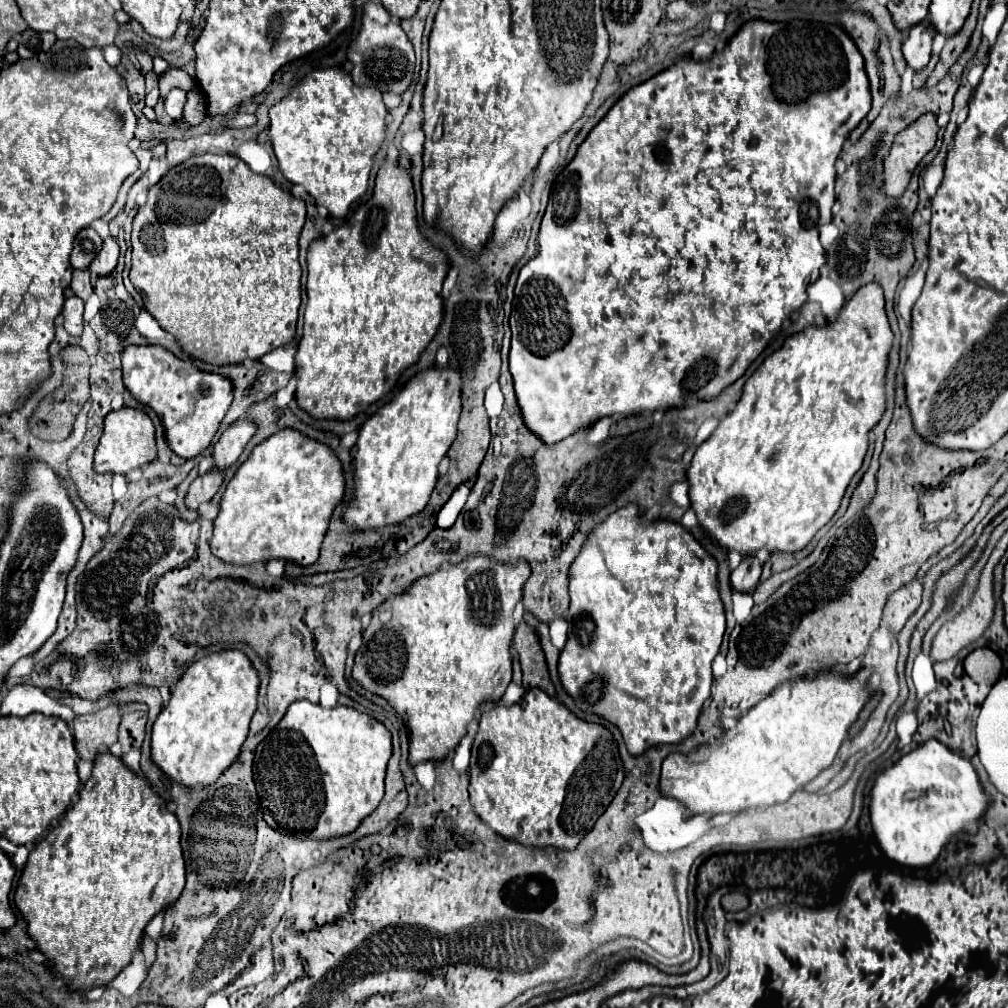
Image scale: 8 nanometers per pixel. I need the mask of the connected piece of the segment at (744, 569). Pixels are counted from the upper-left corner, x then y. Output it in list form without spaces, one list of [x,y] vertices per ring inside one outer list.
[[[745,555],[741,565],[731,573],[731,587],[735,591],[753,591],[761,577],[761,561],[755,555]]]

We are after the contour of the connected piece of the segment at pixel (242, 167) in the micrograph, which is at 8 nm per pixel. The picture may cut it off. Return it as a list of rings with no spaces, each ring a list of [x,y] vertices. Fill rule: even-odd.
[[[197,155],[197,165],[187,167],[177,177],[167,175],[163,181],[159,181],[155,187],[149,189],[147,203],[139,207],[135,219],[133,219],[133,233],[131,233],[131,245],[133,245],[133,267],[129,271],[129,279],[133,287],[141,293],[145,309],[157,319],[157,323],[169,331],[181,345],[181,349],[193,357],[203,359],[205,363],[211,363],[215,367],[241,363],[245,359],[261,359],[265,353],[289,343],[295,337],[295,325],[297,325],[297,311],[301,305],[301,267],[299,267],[299,235],[305,223],[305,201],[293,197],[291,193],[279,189],[269,177],[253,173],[241,159],[233,155]]]

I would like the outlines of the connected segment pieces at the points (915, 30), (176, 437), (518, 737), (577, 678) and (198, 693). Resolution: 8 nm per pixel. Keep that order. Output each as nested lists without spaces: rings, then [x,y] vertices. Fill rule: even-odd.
[[[921,21],[915,27],[911,27],[903,41],[903,55],[907,59],[907,65],[917,69],[923,69],[929,63],[931,57],[931,45],[935,39],[935,29],[931,21]]]
[[[129,345],[123,351],[123,383],[137,401],[141,401],[143,405],[149,405],[161,417],[169,447],[183,459],[197,457],[211,445],[211,441],[219,429],[219,423],[225,417],[225,413],[233,401],[233,385],[229,383],[227,377],[217,375],[217,373],[199,371],[191,363],[177,359],[173,353],[169,353],[161,345]]]
[[[533,687],[515,705],[495,705],[483,711],[471,749],[469,775],[473,809],[493,831],[525,845],[575,849],[613,801],[625,771],[613,733],[605,725],[579,719],[543,689]]]
[[[629,503],[615,513],[611,513],[603,523],[599,523],[583,543],[579,555],[571,563],[569,569],[569,595],[571,595],[571,605],[565,613],[565,619],[569,621],[569,639],[561,651],[559,657],[559,677],[565,687],[565,691],[575,699],[577,707],[587,711],[587,713],[597,713],[611,723],[615,723],[627,743],[627,749],[631,755],[639,755],[645,749],[661,743],[679,743],[687,735],[693,733],[697,725],[699,711],[703,707],[703,701],[709,697],[709,689],[713,683],[713,673],[711,673],[711,663],[721,647],[721,639],[725,633],[725,609],[719,597],[717,589],[717,561],[705,551],[705,547],[695,541],[695,537],[679,523],[675,521],[643,521],[639,505]]]
[[[223,649],[217,653],[209,653],[207,657],[195,661],[183,677],[175,683],[171,691],[169,705],[159,713],[153,723],[151,735],[151,757],[155,765],[159,765],[173,781],[195,787],[195,785],[211,785],[219,779],[219,775],[233,763],[239,755],[239,749],[249,733],[251,717],[257,711],[257,695],[259,695],[259,673],[253,667],[251,659],[239,649]]]

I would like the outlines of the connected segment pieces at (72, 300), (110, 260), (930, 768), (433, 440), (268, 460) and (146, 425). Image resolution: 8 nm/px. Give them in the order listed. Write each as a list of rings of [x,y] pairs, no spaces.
[[[69,297],[63,305],[63,311],[61,311],[65,323],[63,327],[71,333],[71,335],[81,335],[83,331],[83,301],[79,297]]]
[[[109,235],[109,237],[103,239],[103,247],[101,247],[99,255],[91,261],[89,271],[97,273],[97,275],[109,275],[113,271],[113,267],[117,265],[117,257],[119,257],[119,245]]]
[[[935,739],[881,771],[869,793],[869,819],[881,851],[907,867],[927,867],[955,833],[975,833],[985,807],[987,797],[969,759]]]
[[[433,365],[427,371],[411,377],[387,405],[383,405],[363,423],[355,453],[355,499],[343,515],[349,525],[357,529],[377,529],[383,525],[401,523],[427,505],[439,477],[439,463],[457,435],[457,421],[461,415],[461,385],[461,371],[451,365]]]
[[[281,429],[271,435],[265,443],[259,443],[249,459],[237,469],[233,479],[227,483],[221,509],[215,517],[215,531],[211,539],[211,551],[229,563],[255,563],[281,557],[301,565],[311,565],[319,559],[319,549],[325,539],[331,515],[337,505],[345,499],[345,471],[335,451],[295,429]]]
[[[123,407],[119,411],[111,411],[105,417],[105,429],[95,451],[95,471],[97,473],[121,473],[127,475],[129,471],[143,467],[145,463],[157,457],[155,447],[155,427],[147,413],[131,407]]]

